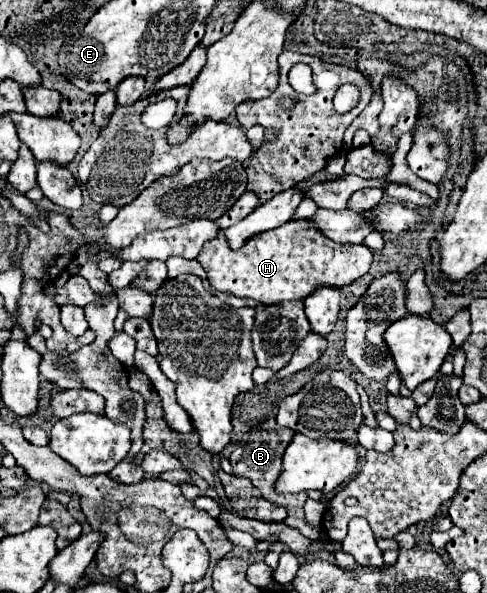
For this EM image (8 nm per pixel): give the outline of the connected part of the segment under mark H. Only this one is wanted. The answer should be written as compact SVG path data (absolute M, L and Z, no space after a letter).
M291 220L281 228L257 234L257 238L245 242L245 246L237 252L229 250L229 244L219 232L213 242L203 246L197 260L205 268L207 278L215 290L233 294L237 298L253 298L259 304L273 306L285 300L305 300L321 286L349 286L369 272L373 254L363 244L349 248L325 238L307 220Z

